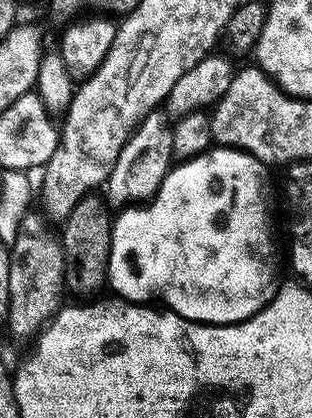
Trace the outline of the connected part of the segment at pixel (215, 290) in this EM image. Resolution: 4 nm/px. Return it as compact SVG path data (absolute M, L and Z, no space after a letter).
M212 147L207 153L199 153L197 157L192 157L188 161L173 164L160 184L160 190L151 201L143 207L121 210L113 220L112 246L108 260L108 285L116 292L113 294L129 303L159 303L171 312L191 321L198 321L202 325L237 325L239 321L250 319L255 313L272 304L278 288L276 272L279 271L280 265L276 262L276 241L268 230L268 173L269 166L263 161L243 153L240 149L227 147Z

